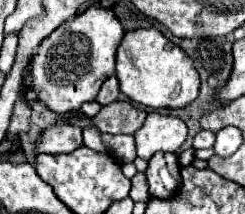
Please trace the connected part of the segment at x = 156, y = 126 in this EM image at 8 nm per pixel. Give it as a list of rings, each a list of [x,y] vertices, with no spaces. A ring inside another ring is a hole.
[[[149,113],[143,127],[135,131],[133,137],[137,145],[137,155],[149,161],[149,157],[157,151],[175,153],[187,137],[187,125],[173,115]]]

